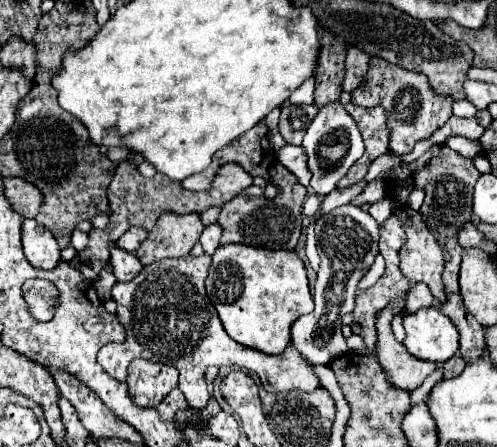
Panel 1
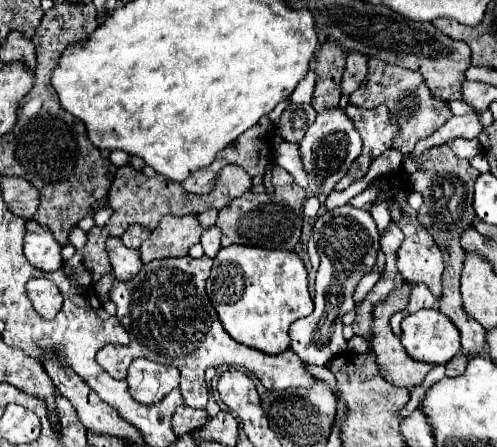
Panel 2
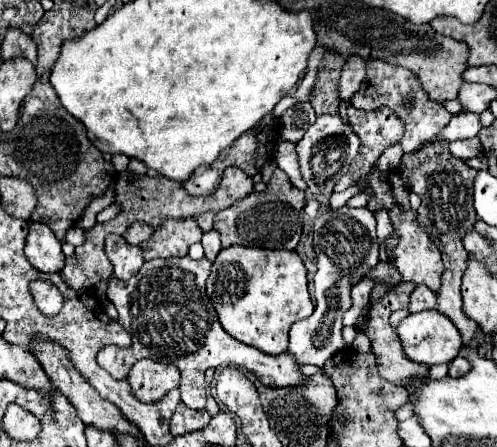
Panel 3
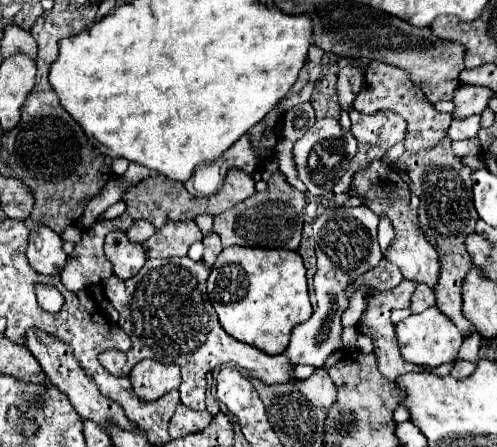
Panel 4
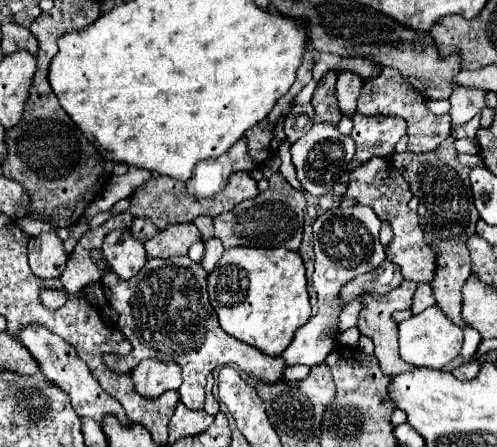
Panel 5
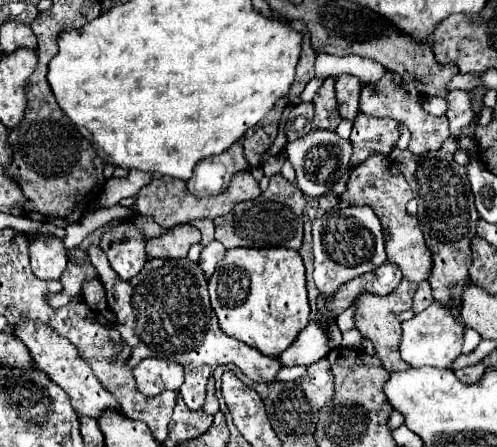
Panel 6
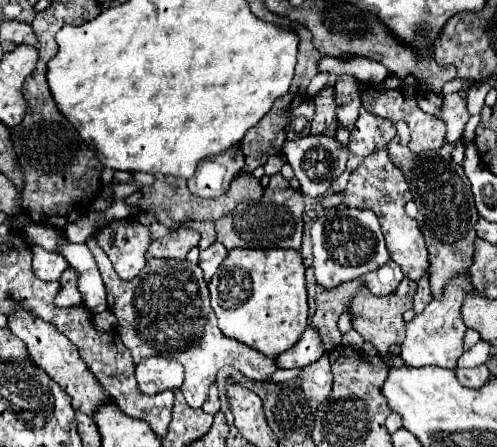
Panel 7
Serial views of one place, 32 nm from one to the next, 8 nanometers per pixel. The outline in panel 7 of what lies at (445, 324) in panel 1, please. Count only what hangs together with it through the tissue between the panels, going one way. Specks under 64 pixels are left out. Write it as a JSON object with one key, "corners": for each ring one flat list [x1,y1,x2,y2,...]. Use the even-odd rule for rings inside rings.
{"corners":[[470,274,456,276,448,288,444,288,444,296,434,298,422,314,418,314,412,322,406,324,406,340,402,342,402,360,408,366,440,366,454,370,458,358,462,356,462,338,466,332,464,320,460,316,460,310,464,306,464,300,468,294,474,292,474,284,470,280]]}

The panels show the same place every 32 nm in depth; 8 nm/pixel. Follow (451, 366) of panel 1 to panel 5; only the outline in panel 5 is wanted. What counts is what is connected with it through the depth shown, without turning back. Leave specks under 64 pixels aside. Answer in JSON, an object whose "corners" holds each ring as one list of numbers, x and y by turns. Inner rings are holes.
{"corners":[[468,362,468,364,464,364,464,366,460,366,460,368,456,368,452,374,458,378,458,380,472,380,472,378,476,378,476,374,480,372,480,362]]}

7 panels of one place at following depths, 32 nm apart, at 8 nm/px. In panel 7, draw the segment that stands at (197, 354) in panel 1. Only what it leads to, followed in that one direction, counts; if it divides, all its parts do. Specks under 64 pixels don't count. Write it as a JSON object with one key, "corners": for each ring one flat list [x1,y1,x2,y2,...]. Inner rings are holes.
{"corners":[[88,236,86,244,94,252,108,290,108,306,118,318,118,336,132,352,134,364,152,354,180,362,186,370,180,390,192,408,200,408,204,404,208,390,216,382,220,370,236,370,256,382,262,382,270,378,272,372,276,372,272,358,262,356,238,340,224,338,216,326,216,316,208,298,208,286,198,264,190,264,188,260,150,258,144,270,134,280,126,282,114,272,108,256,96,244,96,238]]}

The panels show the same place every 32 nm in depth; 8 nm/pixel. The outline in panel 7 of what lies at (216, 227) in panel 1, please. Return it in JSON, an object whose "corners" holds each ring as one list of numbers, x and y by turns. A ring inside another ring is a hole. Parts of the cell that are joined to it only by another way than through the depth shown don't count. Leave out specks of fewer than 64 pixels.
{"corners":[[212,244,210,248,206,248,204,252,200,252,200,268,204,270,204,280,210,284,212,276,216,274,216,270,220,268,220,264,224,262,228,250,222,246,222,244]]}

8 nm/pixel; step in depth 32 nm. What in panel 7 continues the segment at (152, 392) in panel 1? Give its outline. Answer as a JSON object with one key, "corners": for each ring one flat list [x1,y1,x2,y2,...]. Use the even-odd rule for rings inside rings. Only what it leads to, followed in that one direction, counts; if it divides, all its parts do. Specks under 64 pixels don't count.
{"corners":[[162,356,144,358,136,364,138,388,144,394,158,394,164,390,180,388,184,380,184,368,176,360,164,360]]}

